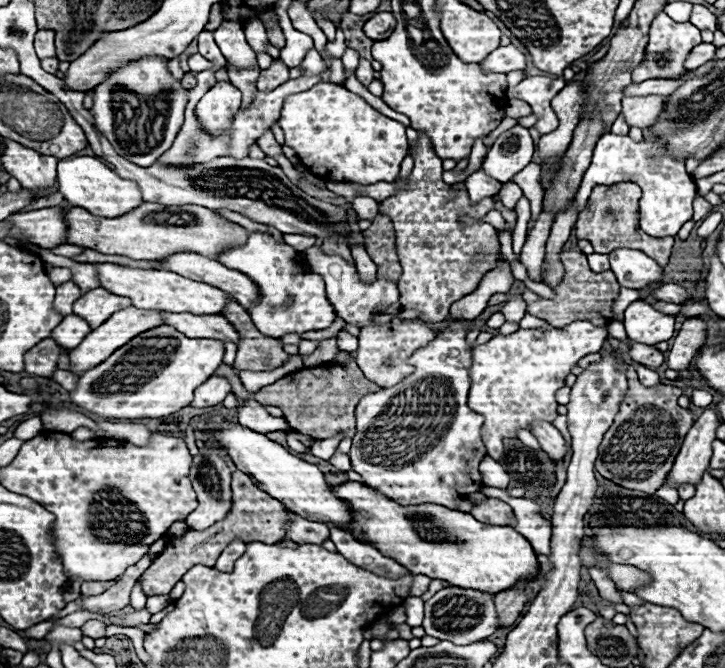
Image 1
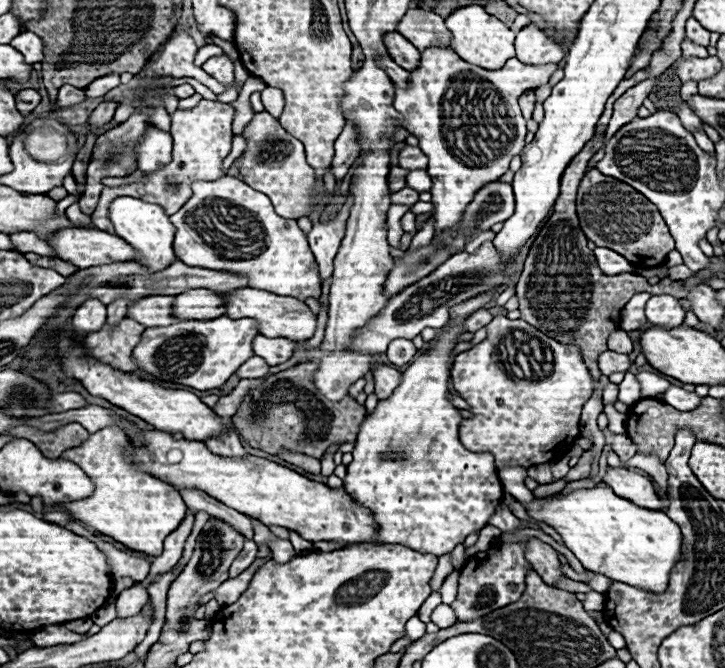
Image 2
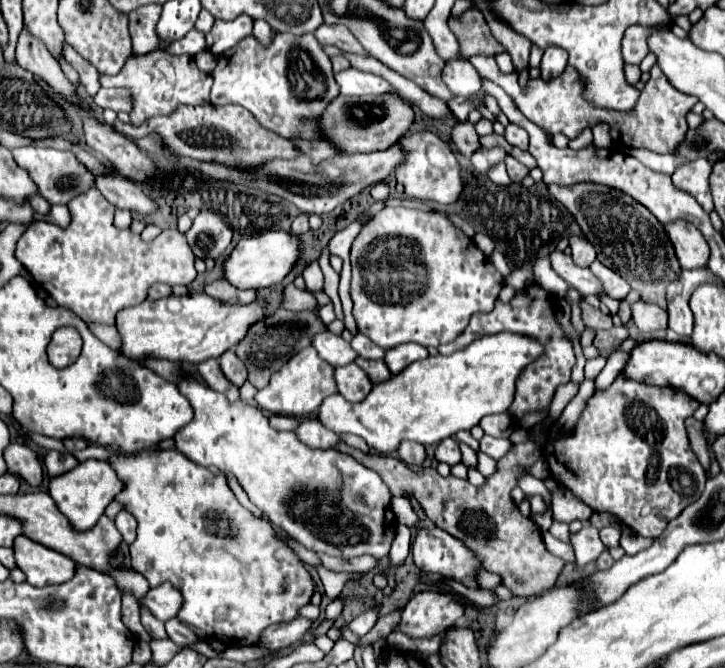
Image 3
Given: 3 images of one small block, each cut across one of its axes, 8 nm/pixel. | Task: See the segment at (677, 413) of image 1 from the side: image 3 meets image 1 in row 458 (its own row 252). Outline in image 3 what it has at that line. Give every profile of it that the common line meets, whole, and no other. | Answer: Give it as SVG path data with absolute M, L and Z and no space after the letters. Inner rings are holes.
M550 184L548 190L576 218L584 236L594 244L598 252L596 258L628 280L628 284L640 292L644 302L666 308L666 286L672 278L678 278L680 266L674 248L666 238L666 230L662 230L662 224L654 214L640 206L640 202L634 202L634 198L600 184Z

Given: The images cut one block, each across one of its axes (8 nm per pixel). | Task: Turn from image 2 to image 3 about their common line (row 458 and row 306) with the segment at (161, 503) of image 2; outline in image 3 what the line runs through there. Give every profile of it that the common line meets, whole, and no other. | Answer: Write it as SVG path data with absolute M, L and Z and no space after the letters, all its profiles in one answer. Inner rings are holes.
M88 188L86 192L72 198L68 204L70 210L70 224L66 228L48 224L48 222L36 222L22 234L22 238L16 244L16 260L30 272L34 282L38 282L50 298L54 298L60 306L66 306L74 310L84 322L98 322L98 324L110 324L114 326L116 314L126 306L142 304L148 296L148 288L154 282L164 282L170 286L176 284L190 284L196 278L194 268L194 254L186 242L186 236L178 230L164 230L156 242L142 242L138 234L134 234L130 228L120 230L114 226L114 206L98 194L96 188Z

